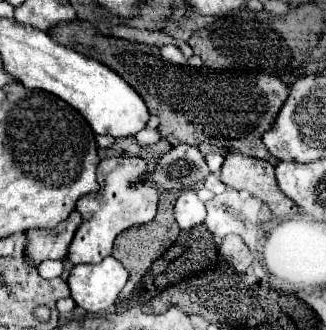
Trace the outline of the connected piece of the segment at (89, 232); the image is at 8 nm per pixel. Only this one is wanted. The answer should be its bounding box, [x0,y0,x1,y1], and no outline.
[68,157,158,263]

